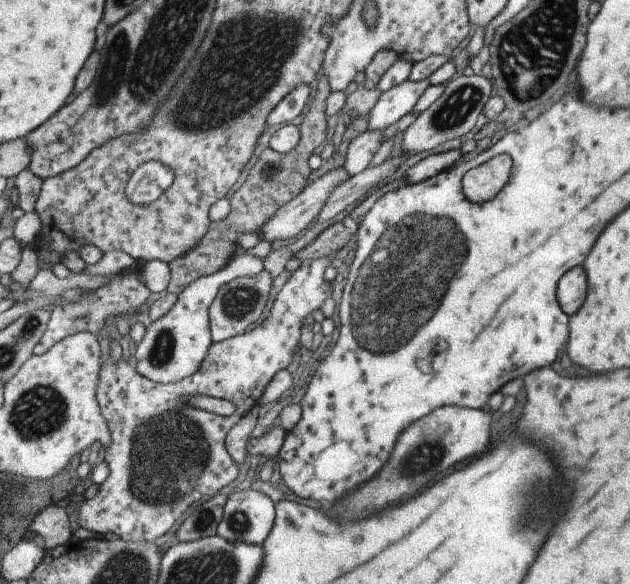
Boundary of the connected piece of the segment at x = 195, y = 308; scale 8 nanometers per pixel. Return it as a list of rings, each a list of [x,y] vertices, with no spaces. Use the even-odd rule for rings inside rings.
[[[243,254],[230,261],[223,269],[214,274],[195,280],[183,294],[179,295],[177,305],[164,318],[152,323],[146,335],[136,346],[135,366],[138,372],[155,383],[175,383],[191,377],[210,353],[214,345],[210,328],[210,309],[218,298],[219,290],[229,282],[240,277],[254,278],[265,272],[263,260],[253,254]]]

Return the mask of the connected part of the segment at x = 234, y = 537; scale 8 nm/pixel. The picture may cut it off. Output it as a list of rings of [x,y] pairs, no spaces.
[[[235,490],[224,509],[218,536],[227,542],[263,544],[275,526],[273,500],[257,490]]]

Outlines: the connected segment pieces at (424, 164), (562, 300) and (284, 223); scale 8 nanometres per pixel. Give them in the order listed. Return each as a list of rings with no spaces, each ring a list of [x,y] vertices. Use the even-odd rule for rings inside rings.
[[[449,150],[441,154],[431,154],[431,156],[421,160],[406,171],[409,185],[424,182],[429,178],[434,178],[437,174],[442,174],[460,162],[463,152],[461,150]]]
[[[583,266],[571,270],[563,282],[559,282],[559,304],[567,314],[577,314],[587,298],[587,272]]]
[[[345,167],[333,170],[325,176],[313,181],[303,190],[299,197],[293,198],[287,205],[275,214],[270,220],[265,221],[265,225],[257,234],[261,236],[262,241],[268,243],[277,240],[290,240],[299,236],[305,228],[317,219],[321,208],[327,204],[329,196],[337,186],[347,182],[350,176]]]

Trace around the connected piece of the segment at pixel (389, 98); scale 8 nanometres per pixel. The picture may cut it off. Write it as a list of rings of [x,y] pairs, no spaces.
[[[427,79],[419,82],[406,80],[384,92],[370,113],[367,130],[371,130],[371,132],[385,130],[388,126],[393,126],[395,122],[399,122],[401,118],[405,118],[413,111],[417,102],[421,100],[430,87],[431,82]]]

